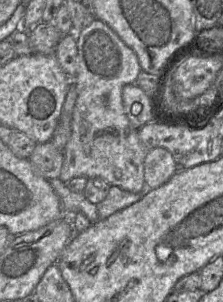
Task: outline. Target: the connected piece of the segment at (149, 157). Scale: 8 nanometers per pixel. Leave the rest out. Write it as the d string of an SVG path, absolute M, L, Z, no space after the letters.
M165 148L147 150L144 159L144 180L146 188L155 189L165 184L176 172L174 158Z

